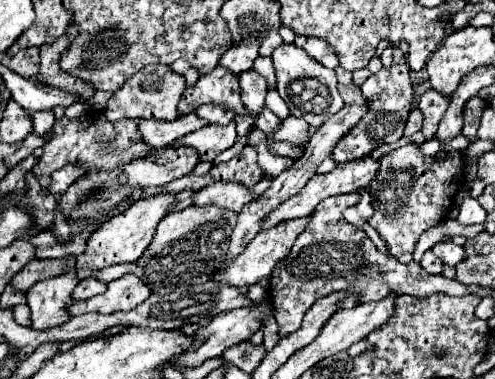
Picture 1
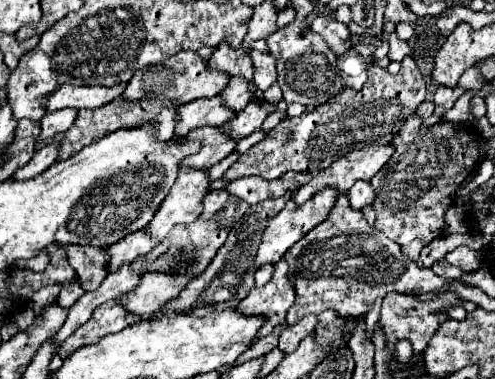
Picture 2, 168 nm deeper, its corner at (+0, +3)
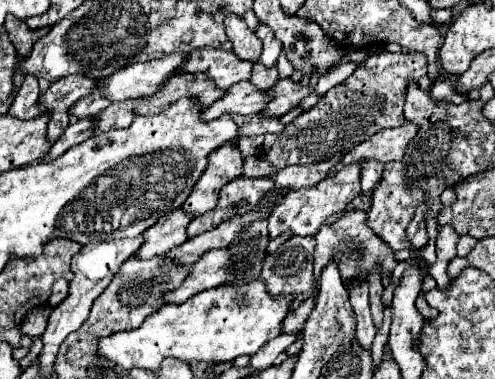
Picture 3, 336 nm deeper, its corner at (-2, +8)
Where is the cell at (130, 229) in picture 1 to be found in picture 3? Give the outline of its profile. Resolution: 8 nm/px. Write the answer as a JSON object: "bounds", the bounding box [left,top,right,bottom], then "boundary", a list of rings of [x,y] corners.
{"bounds":[179,144,243,216],"boundary":[[[223,144],[209,156],[209,164],[205,166],[205,172],[201,174],[201,180],[193,186],[193,192],[189,194],[189,200],[181,204],[179,210],[191,216],[201,216],[215,208],[219,190],[233,178],[241,174],[243,158],[237,150],[237,144]]]}

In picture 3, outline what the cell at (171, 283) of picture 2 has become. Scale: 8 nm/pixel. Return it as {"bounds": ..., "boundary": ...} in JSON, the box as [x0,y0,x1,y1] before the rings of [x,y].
{"bounds":[163,248,231,304],"boundary":[[[225,248],[205,252],[205,256],[197,260],[197,264],[191,264],[189,276],[185,276],[181,286],[163,296],[165,304],[181,304],[183,300],[195,296],[197,292],[221,286],[227,280],[227,272],[231,266],[229,262],[231,262],[231,256]]]}

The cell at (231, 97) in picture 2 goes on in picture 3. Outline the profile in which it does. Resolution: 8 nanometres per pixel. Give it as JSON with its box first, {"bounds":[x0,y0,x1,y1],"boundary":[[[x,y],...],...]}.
{"bounds":[249,62,277,90],"boundary":[[[255,62],[255,66],[253,66],[253,76],[249,78],[249,82],[251,82],[255,88],[269,90],[269,88],[277,82],[277,68],[275,68],[275,66],[265,68],[261,62]]]}

